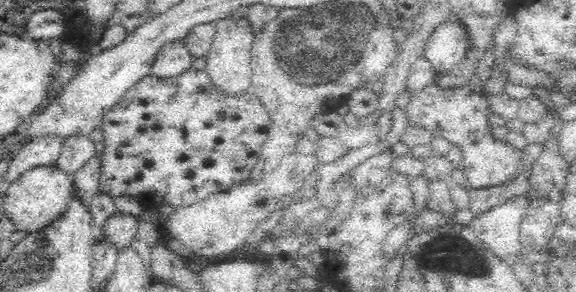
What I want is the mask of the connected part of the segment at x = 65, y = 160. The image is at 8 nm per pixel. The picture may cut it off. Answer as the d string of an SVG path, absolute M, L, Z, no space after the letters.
M70 135L64 139L62 150L54 163L59 169L73 175L86 159L98 149L99 142L92 135Z

